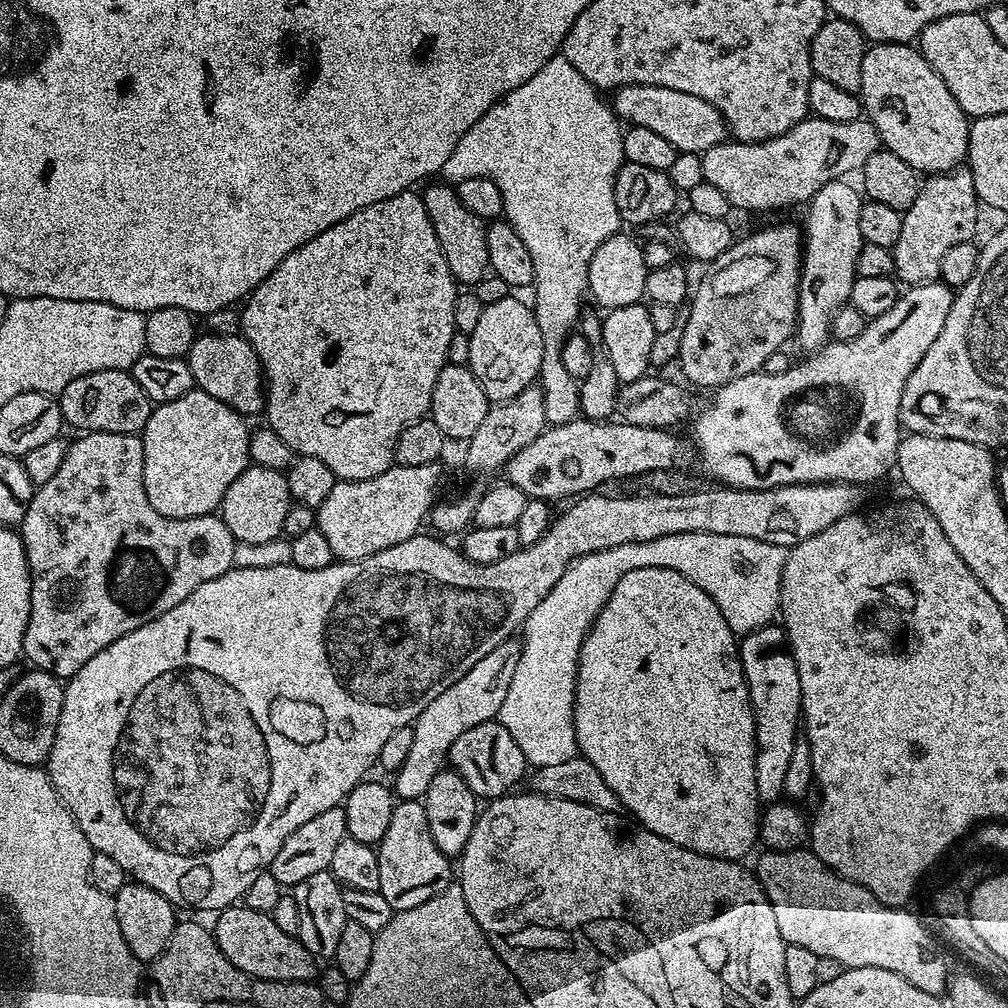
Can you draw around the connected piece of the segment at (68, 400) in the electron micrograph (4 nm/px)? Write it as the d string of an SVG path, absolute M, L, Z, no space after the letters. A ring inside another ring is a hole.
M98 370L94 374L82 374L82 378L74 378L70 386L66 386L58 394L60 402L60 415L63 423L72 428L80 428L81 433L85 432L113 432L114 434L140 434L143 433L146 422L150 418L154 407L152 400L134 382L131 371L128 370Z

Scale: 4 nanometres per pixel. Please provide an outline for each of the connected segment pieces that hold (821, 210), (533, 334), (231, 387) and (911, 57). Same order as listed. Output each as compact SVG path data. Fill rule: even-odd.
M844 178L832 180L815 192L806 208L808 221L802 224L802 263L794 340L808 354L829 343L832 319L837 310L848 303L850 290L857 278L860 247L865 244L862 229L858 226L862 196L857 185L855 188L848 182Z
M519 295L500 296L497 300L488 300L482 310L482 318L474 326L474 330L468 333L470 352L467 367L472 369L474 378L482 386L482 390L487 394L489 401L499 402L509 400L522 390L533 387L537 383L540 367L542 366L542 354L544 353L544 343L542 342L542 330L538 330L536 313L531 307L528 308L519 300Z
M211 334L197 335L196 340L190 346L187 357L188 365L192 371L192 379L199 391L210 394L210 398L218 398L226 406L230 406L235 412L239 412L245 418L252 418L255 412L263 413L266 408L266 381L264 367L260 365L260 359L254 349L248 345L243 335L238 336L213 336Z
M873 43L862 58L862 86L858 93L866 119L878 130L880 143L918 174L950 172L961 167L968 155L969 117L958 106L954 94L946 90L946 82L938 78L934 66L926 62L919 47L907 44Z

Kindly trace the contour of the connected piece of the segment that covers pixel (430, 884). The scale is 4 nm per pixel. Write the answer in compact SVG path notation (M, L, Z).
M400 800L390 814L390 827L386 834L382 834L380 843L376 848L378 858L378 886L382 898L390 902L393 913L402 910L414 910L414 906L422 906L422 902L430 902L442 890L446 890L454 880L454 864L438 845L434 843L434 834L430 834L430 822L426 818L426 810L420 800Z

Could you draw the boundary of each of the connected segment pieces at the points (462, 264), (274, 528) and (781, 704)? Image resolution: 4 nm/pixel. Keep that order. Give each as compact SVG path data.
M447 182L429 183L422 195L426 214L430 214L430 222L434 226L434 234L438 234L438 246L442 246L442 254L446 258L446 266L450 268L452 279L460 286L476 286L480 279L489 275L488 255L486 254L485 221L478 219L466 206L462 206L462 198L458 198L455 187Z
M249 466L230 482L230 490L226 490L222 498L218 515L237 542L270 542L283 533L286 510L290 510L293 503L285 473Z
M775 623L767 624L743 637L739 646L744 681L756 723L754 782L761 801L776 802L784 796L786 769L802 724L798 670L792 653L786 647L784 629Z

